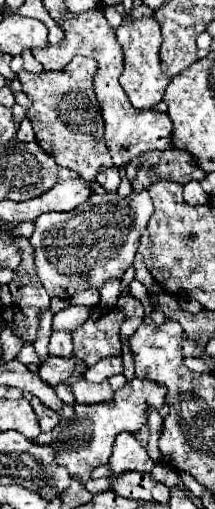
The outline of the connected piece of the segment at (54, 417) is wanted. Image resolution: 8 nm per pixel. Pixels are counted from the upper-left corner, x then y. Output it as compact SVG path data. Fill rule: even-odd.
M24 393L24 397L32 403L32 407L34 407L34 413L36 413L36 417L38 417L38 421L40 421L40 427L42 427L42 433L46 433L46 431L52 431L56 425L58 425L58 421L60 421L60 415L56 413L56 411L52 411L52 409L48 409L46 405L42 405L42 401L38 399L38 397L34 397L34 395L26 395Z

